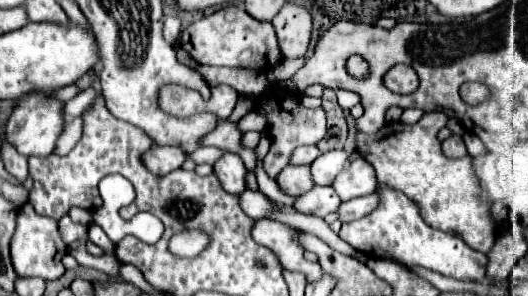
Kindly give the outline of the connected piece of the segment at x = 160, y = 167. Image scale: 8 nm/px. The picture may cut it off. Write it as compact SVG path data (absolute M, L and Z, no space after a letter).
M151 147L151 151L141 155L145 167L153 175L165 175L165 173L179 169L183 165L185 157L187 155L177 147Z

